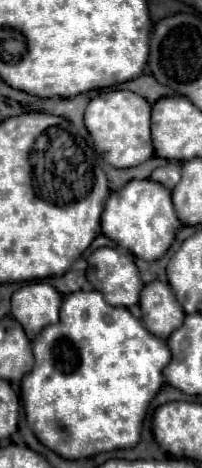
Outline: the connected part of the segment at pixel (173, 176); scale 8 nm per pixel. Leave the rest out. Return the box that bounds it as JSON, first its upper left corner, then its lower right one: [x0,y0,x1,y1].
[150,161,180,189]

